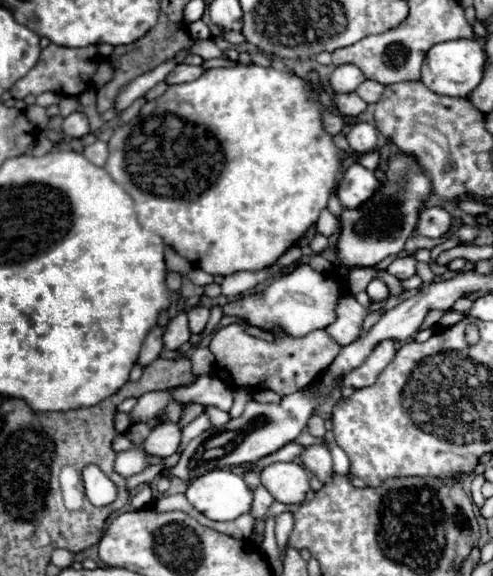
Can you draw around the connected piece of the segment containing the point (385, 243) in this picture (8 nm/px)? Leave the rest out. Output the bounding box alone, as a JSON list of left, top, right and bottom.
[337,155,431,267]

